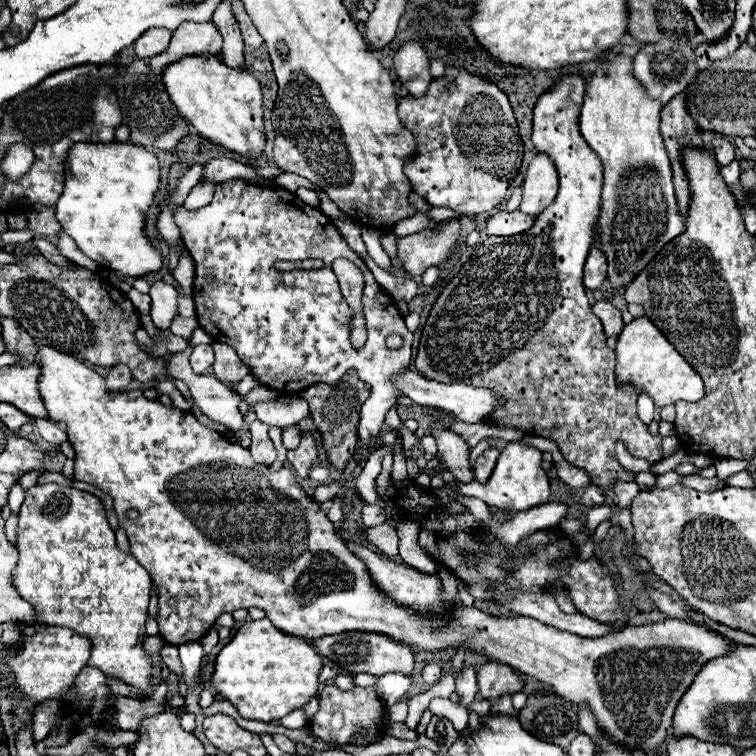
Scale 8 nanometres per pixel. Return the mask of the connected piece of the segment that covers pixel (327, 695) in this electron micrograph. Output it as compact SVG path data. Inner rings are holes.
M327 685L321 691L319 699L321 699L321 707L309 721L309 729L315 737L337 745L347 745L349 739L355 739L361 731L373 731L377 725L377 715L381 715L381 707L383 707L373 687L353 687L349 691L341 691L333 685Z

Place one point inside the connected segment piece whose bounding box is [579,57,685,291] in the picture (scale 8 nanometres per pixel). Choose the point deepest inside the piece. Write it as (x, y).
(639, 214)

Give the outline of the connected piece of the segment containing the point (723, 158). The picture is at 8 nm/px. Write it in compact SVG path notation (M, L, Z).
M715 135L711 147L713 147L715 159L717 159L721 165L729 165L729 163L735 159L735 145L733 145L727 137Z

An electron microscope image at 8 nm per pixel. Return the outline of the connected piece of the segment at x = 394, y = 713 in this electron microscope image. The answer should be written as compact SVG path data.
M399 701L399 703L389 707L389 719L391 721L405 721L405 717L407 717L407 703L405 701Z

